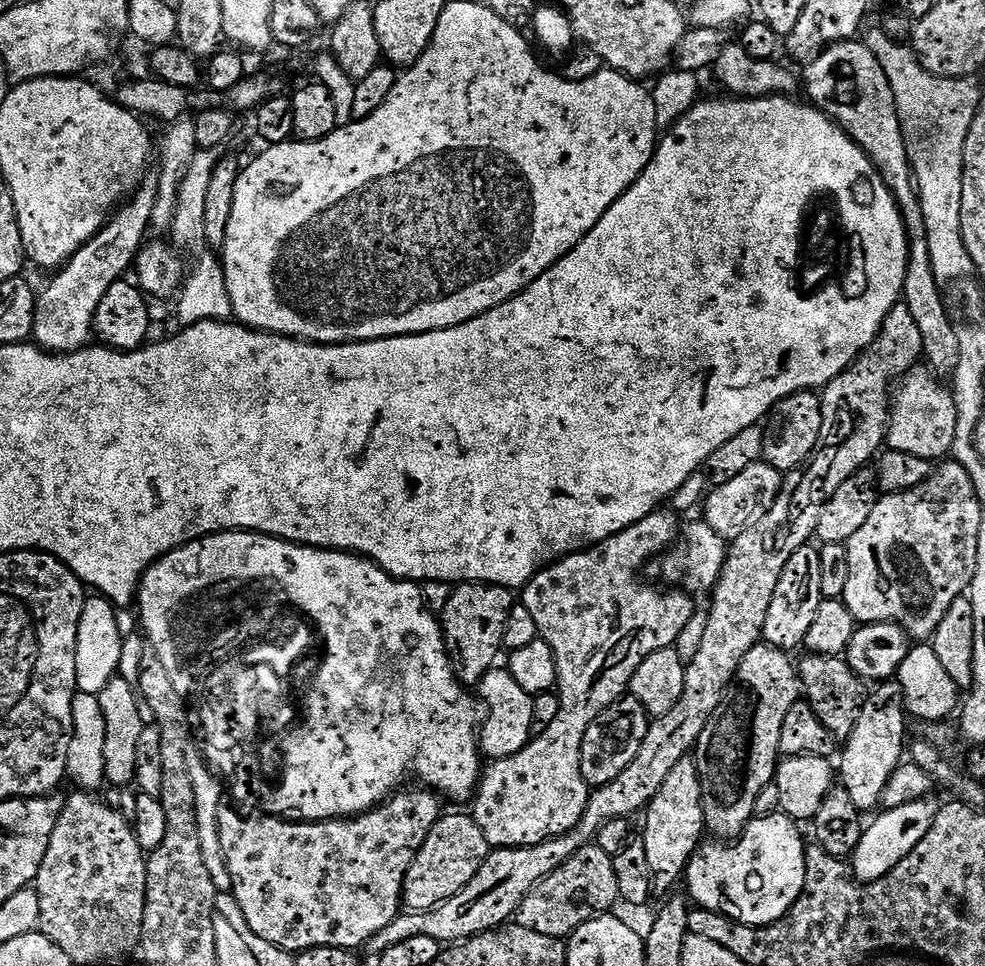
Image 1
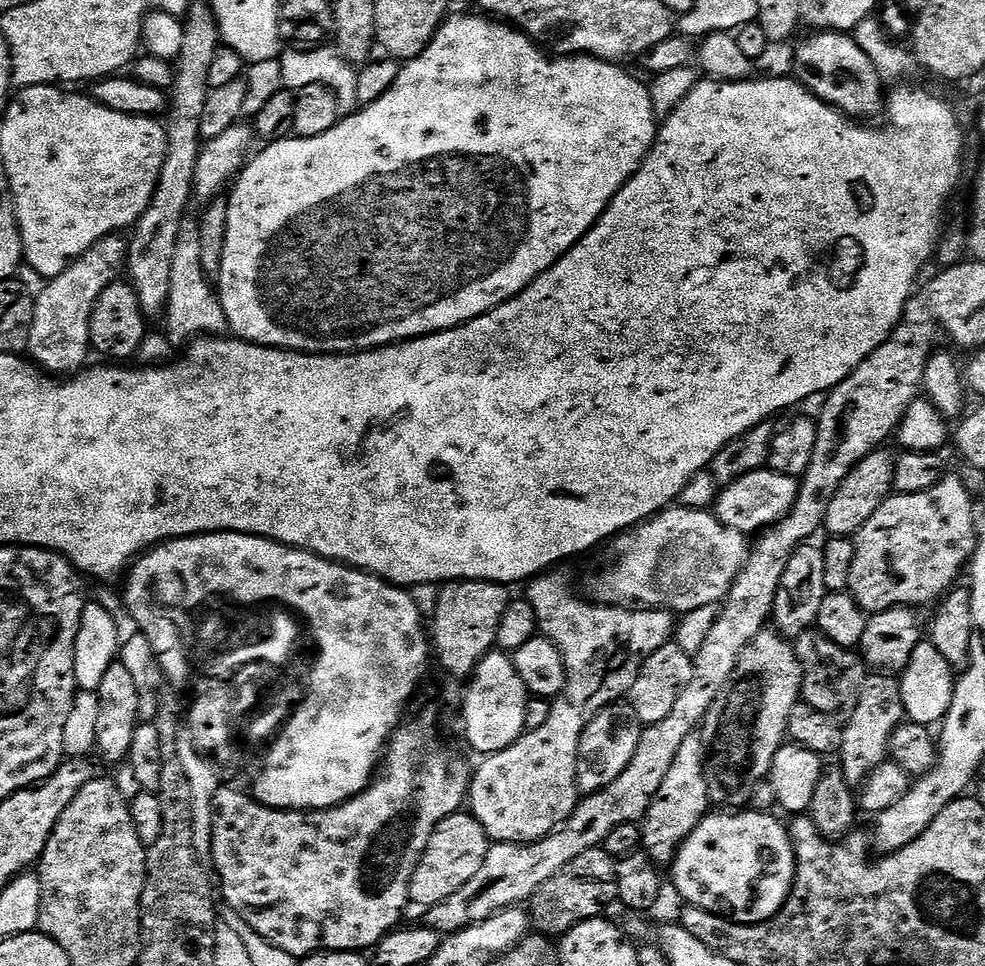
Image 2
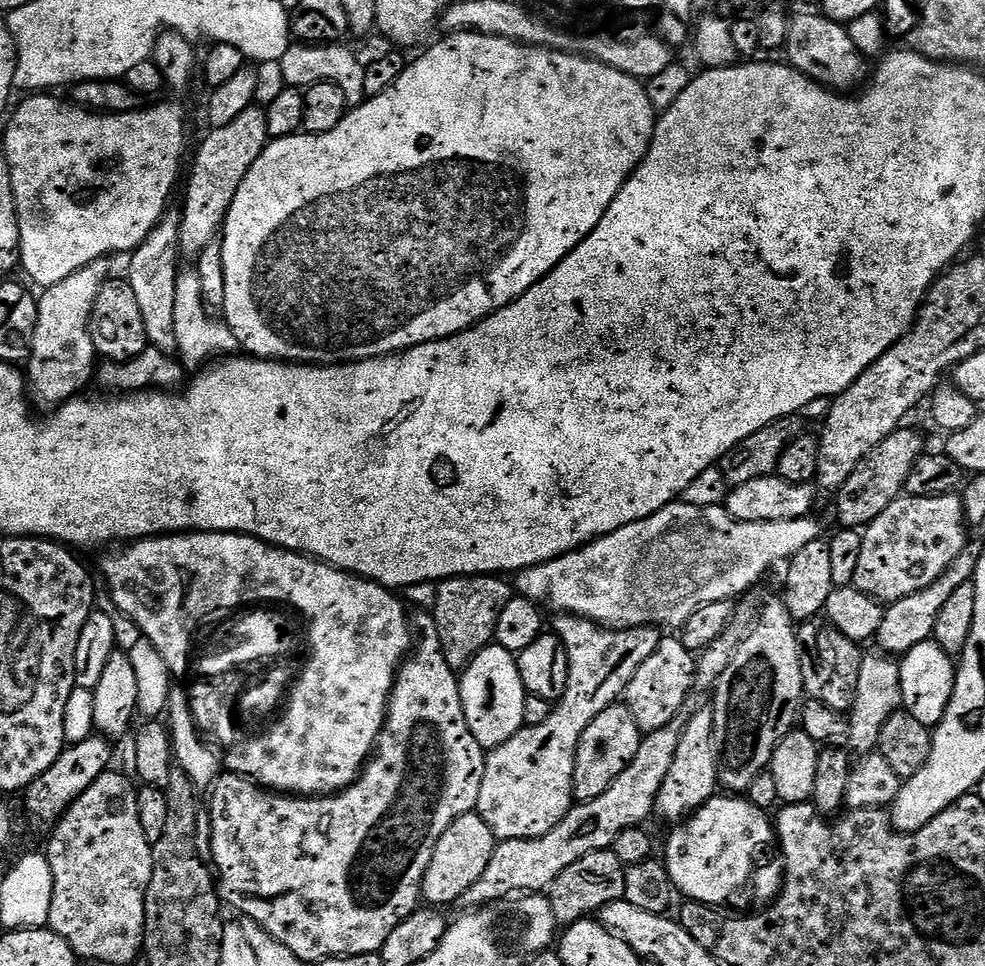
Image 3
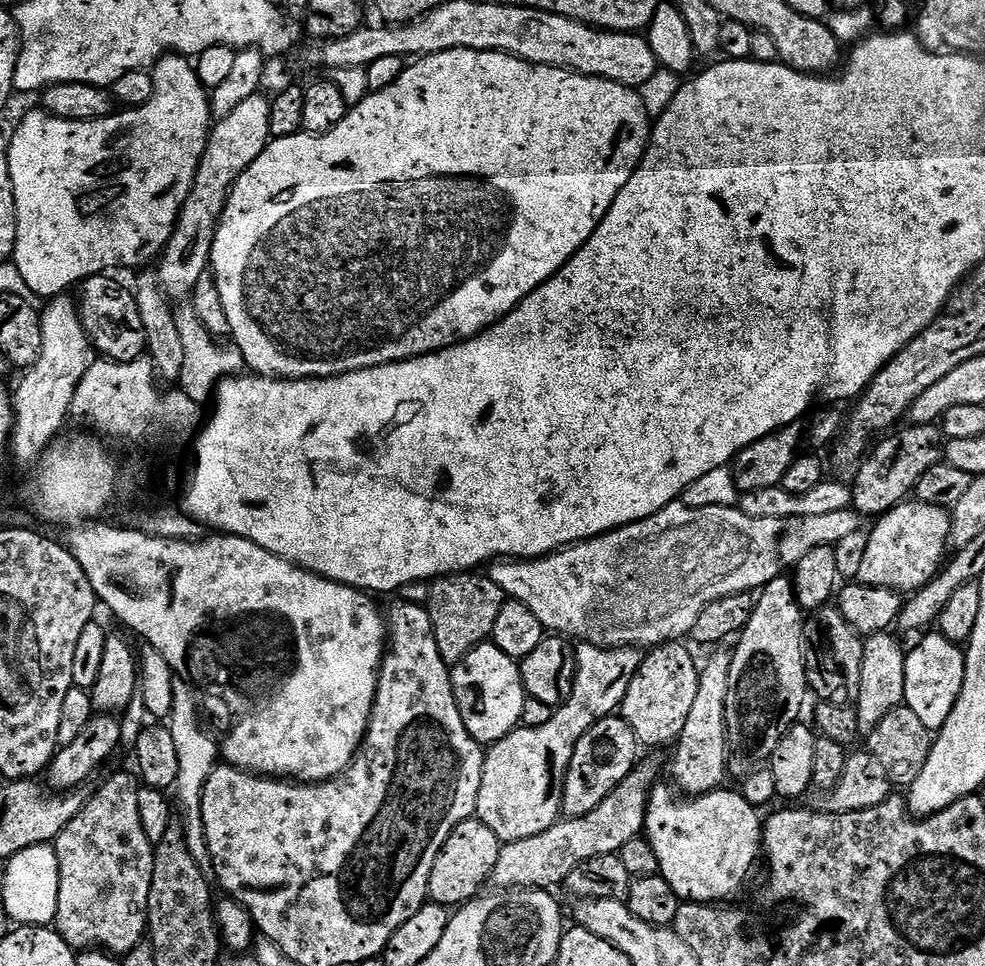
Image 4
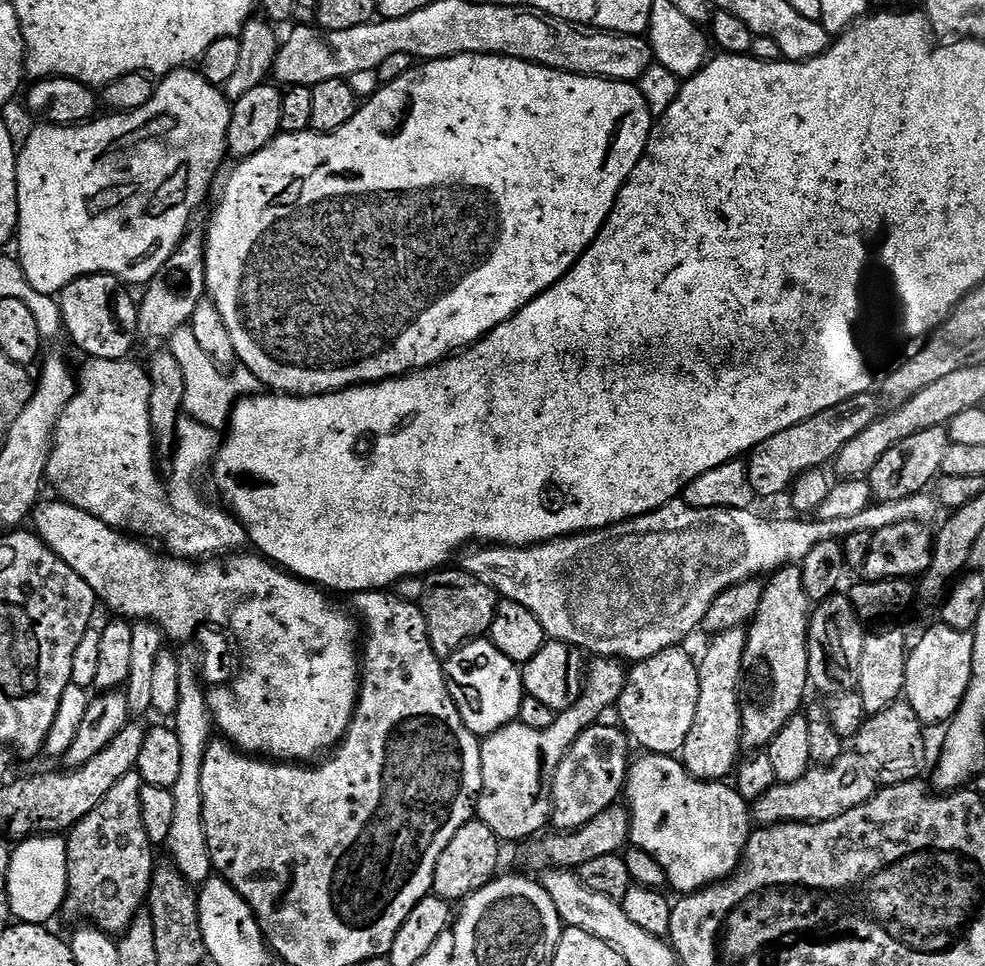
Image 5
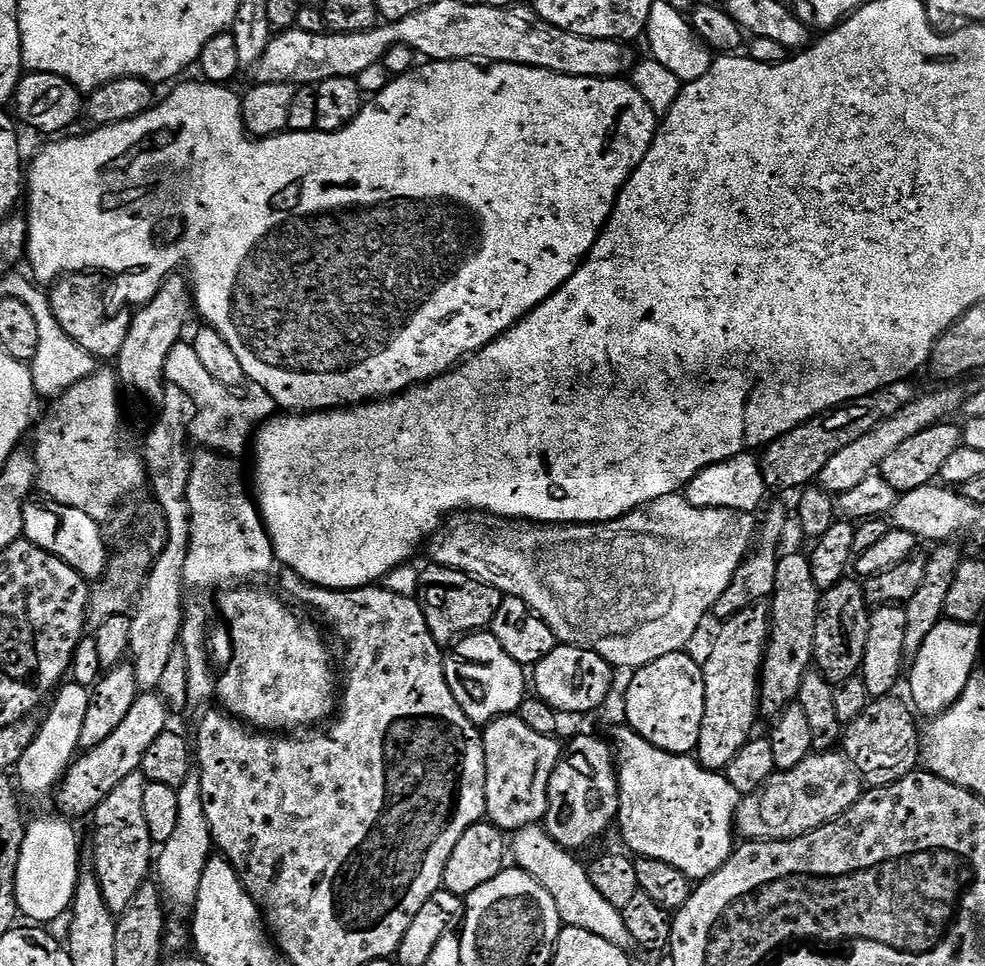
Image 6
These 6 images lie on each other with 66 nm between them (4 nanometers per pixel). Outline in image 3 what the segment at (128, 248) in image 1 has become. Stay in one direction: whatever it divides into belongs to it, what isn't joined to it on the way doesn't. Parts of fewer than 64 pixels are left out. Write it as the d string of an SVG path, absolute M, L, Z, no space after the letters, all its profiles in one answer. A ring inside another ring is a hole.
M107 259L90 262L78 274L70 274L70 278L39 293L38 330L34 330L32 356L26 361L26 388L35 407L37 404L43 410L55 410L67 400L79 397L83 393L80 391L94 380L98 353L88 324L98 290L110 279L108 264Z

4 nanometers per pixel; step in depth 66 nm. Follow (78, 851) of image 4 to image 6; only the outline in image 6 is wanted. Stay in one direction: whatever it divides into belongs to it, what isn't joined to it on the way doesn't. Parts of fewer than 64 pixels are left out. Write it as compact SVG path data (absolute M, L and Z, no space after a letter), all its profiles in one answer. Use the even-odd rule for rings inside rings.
M143 772L130 774L130 778L118 782L117 788L106 794L94 813L96 833L92 836L91 867L102 886L102 898L106 898L106 906L110 906L114 914L128 909L134 894L138 894L138 890L149 879L154 864L154 845L150 830L146 827L146 817L142 814L142 798L147 785Z

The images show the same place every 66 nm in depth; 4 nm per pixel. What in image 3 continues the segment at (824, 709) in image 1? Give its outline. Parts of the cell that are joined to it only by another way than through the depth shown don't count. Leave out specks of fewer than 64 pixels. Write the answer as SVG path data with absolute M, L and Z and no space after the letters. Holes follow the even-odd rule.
M823 618L803 621L796 637L800 643L802 682L807 699L822 702L822 706L830 706L830 710L835 712L851 712L858 694L861 645L850 642L829 620Z

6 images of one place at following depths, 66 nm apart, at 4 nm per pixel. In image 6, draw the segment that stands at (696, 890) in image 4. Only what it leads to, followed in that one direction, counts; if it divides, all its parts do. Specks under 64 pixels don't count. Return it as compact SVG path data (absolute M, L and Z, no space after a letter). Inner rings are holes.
M621 726L616 732L616 740L614 739L614 748L616 761L616 781L620 787L620 815L618 817L618 828L620 824L620 836L624 839L624 844L629 853L635 854L637 857L645 860L657 860L658 862L666 862L666 866L670 866L675 872L681 872L683 876L687 876L689 881L699 882L708 876L713 876L723 864L730 858L730 854L734 851L734 843L732 844L732 836L734 837L734 829L736 826L736 811L740 805L741 797L738 790L734 790L734 786L730 786L727 775L719 772L712 772L708 768L703 768L699 760L691 755L675 756L667 753L666 750L656 749L654 745L648 744L646 739L642 738L630 727Z

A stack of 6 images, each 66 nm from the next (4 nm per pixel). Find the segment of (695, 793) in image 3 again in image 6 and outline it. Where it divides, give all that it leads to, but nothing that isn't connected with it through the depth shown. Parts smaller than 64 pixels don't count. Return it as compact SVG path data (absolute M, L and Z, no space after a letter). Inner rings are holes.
M767 603L751 604L746 610L742 610L738 614L734 614L730 619L723 621L719 625L720 633L716 636L716 641L712 644L712 649L708 652L708 657L702 660L705 678L705 713L702 716L701 734L698 736L697 746L694 751L695 759L699 760L703 768L708 768L712 772L723 773L727 769L730 758L734 758L734 754L738 754L738 750L742 750L742 746L747 740L753 739L754 732L752 727L758 721L758 705L760 703L760 668L764 664L764 650L768 642L768 634L770 631L770 608Z

